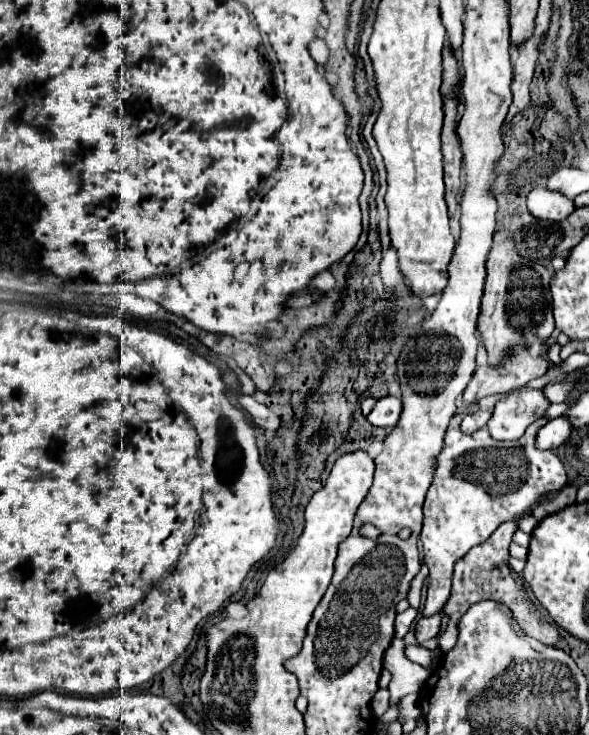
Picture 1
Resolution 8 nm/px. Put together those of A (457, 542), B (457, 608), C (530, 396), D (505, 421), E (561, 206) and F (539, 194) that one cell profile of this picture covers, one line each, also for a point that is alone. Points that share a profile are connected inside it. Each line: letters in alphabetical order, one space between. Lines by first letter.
A
B
C D
E F

